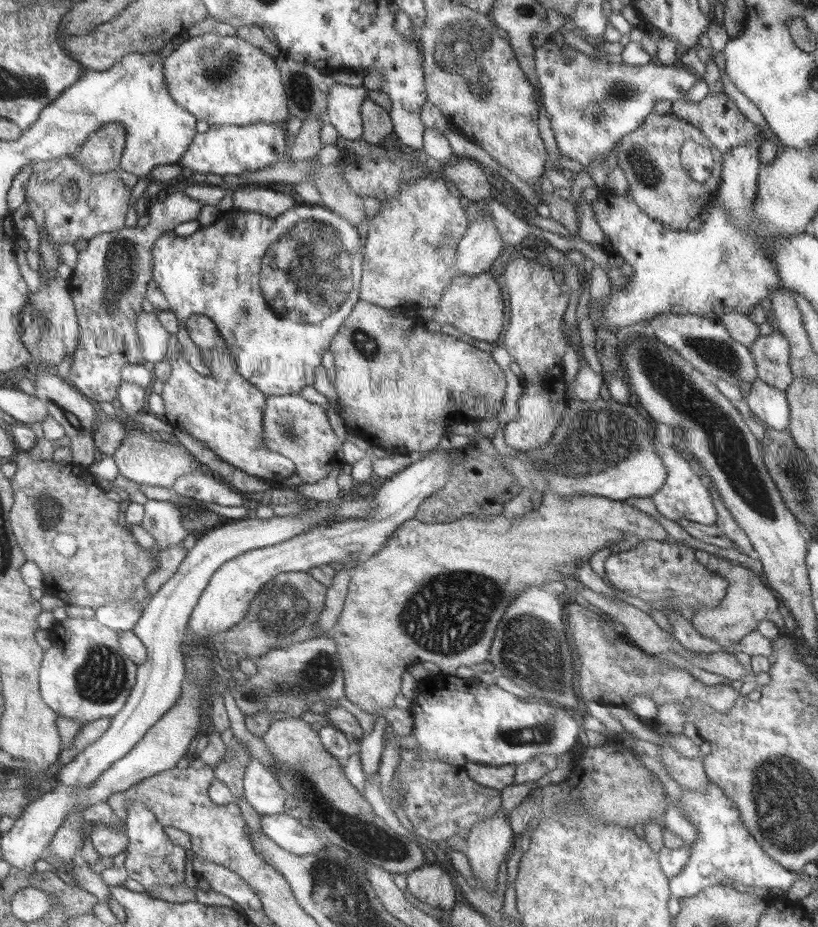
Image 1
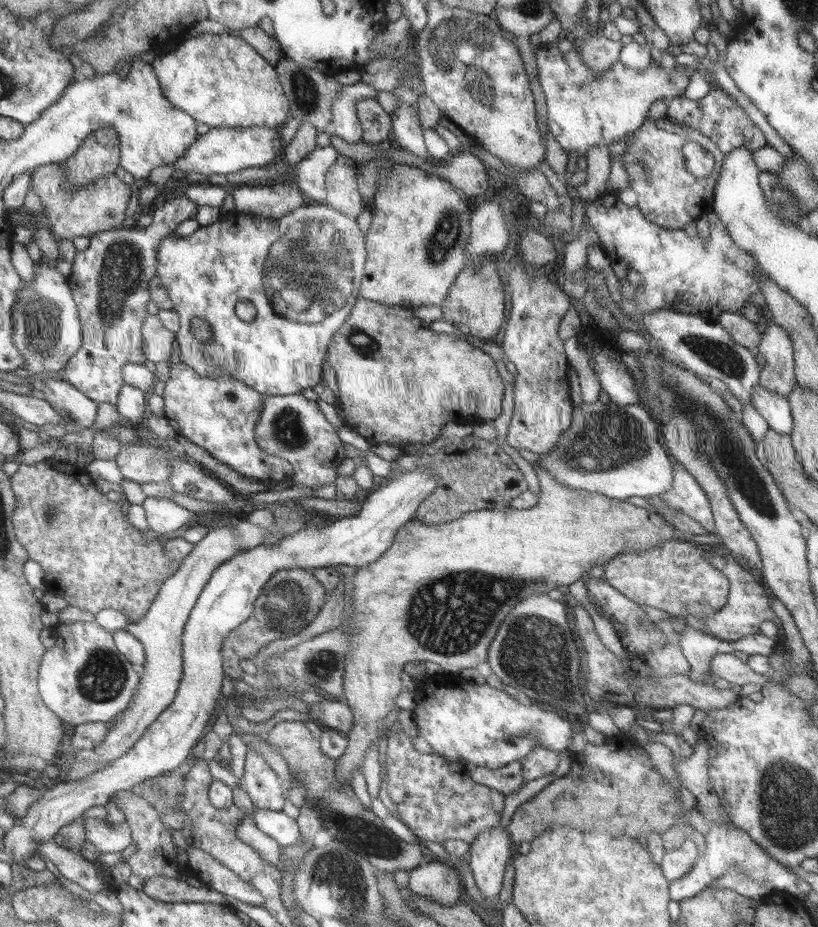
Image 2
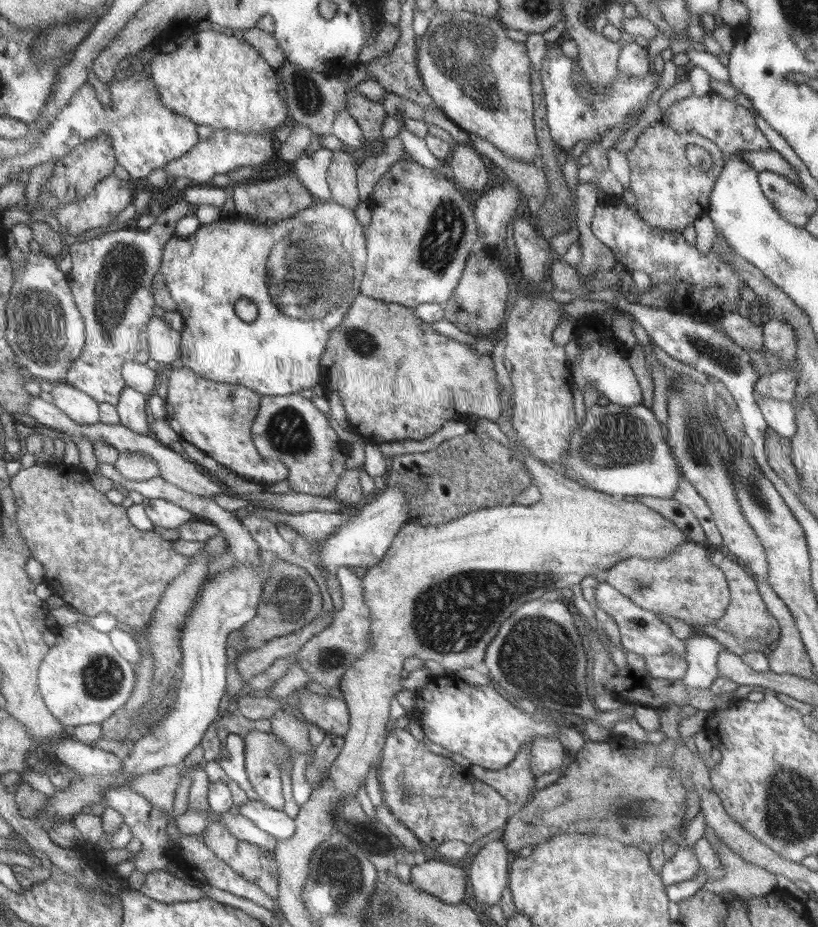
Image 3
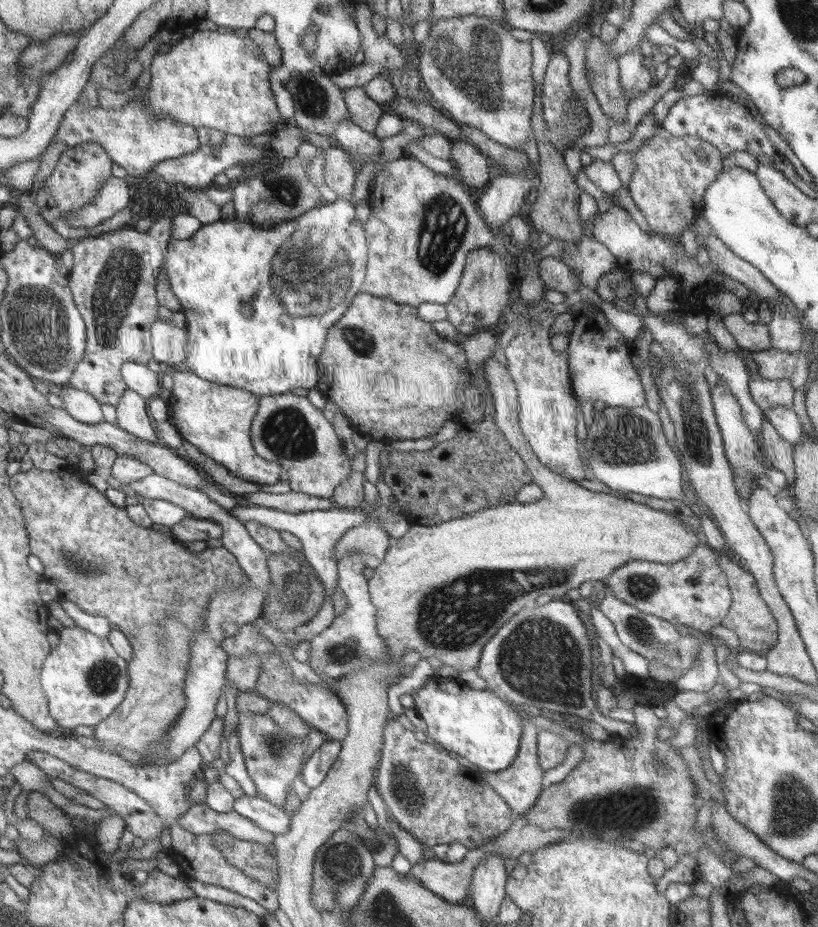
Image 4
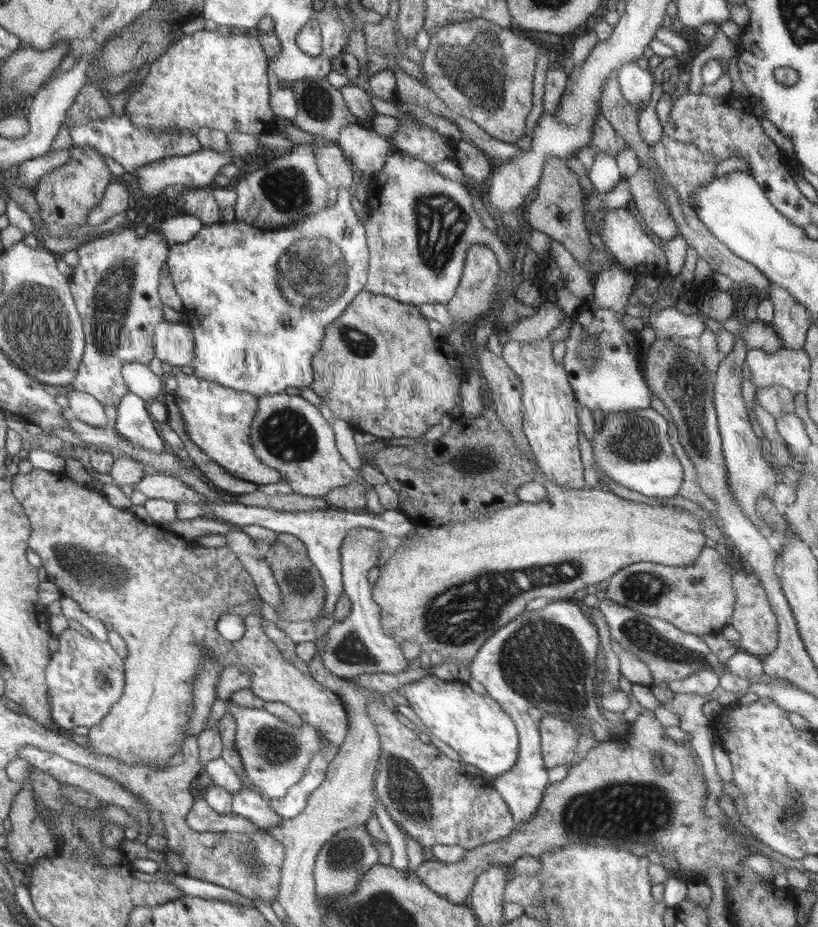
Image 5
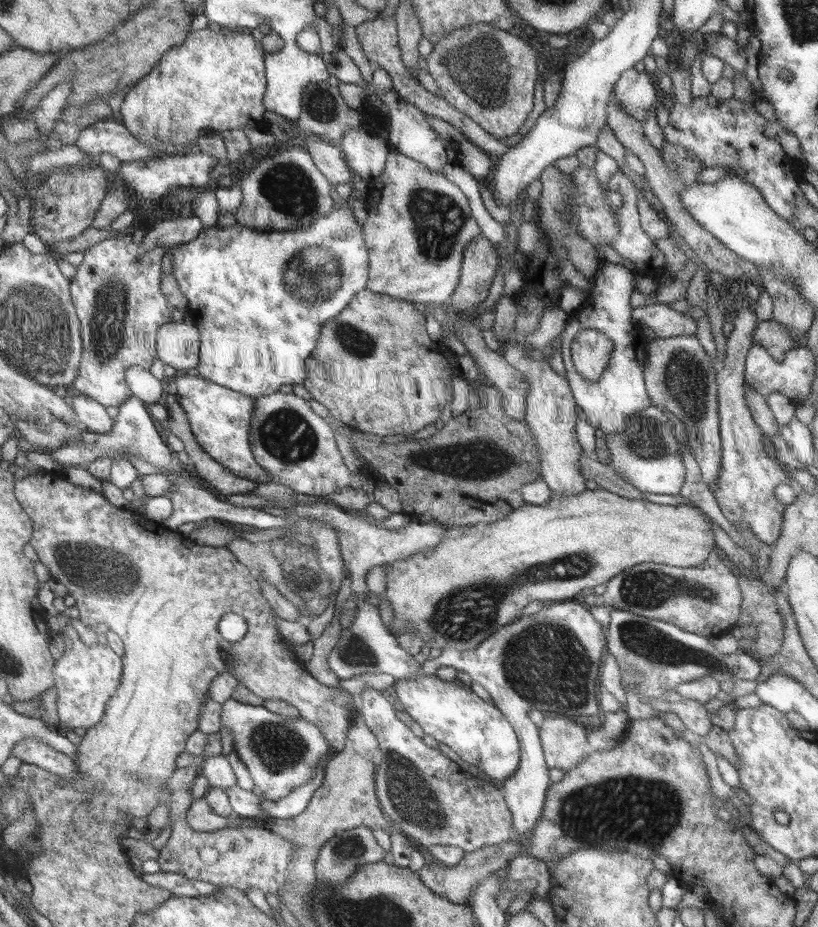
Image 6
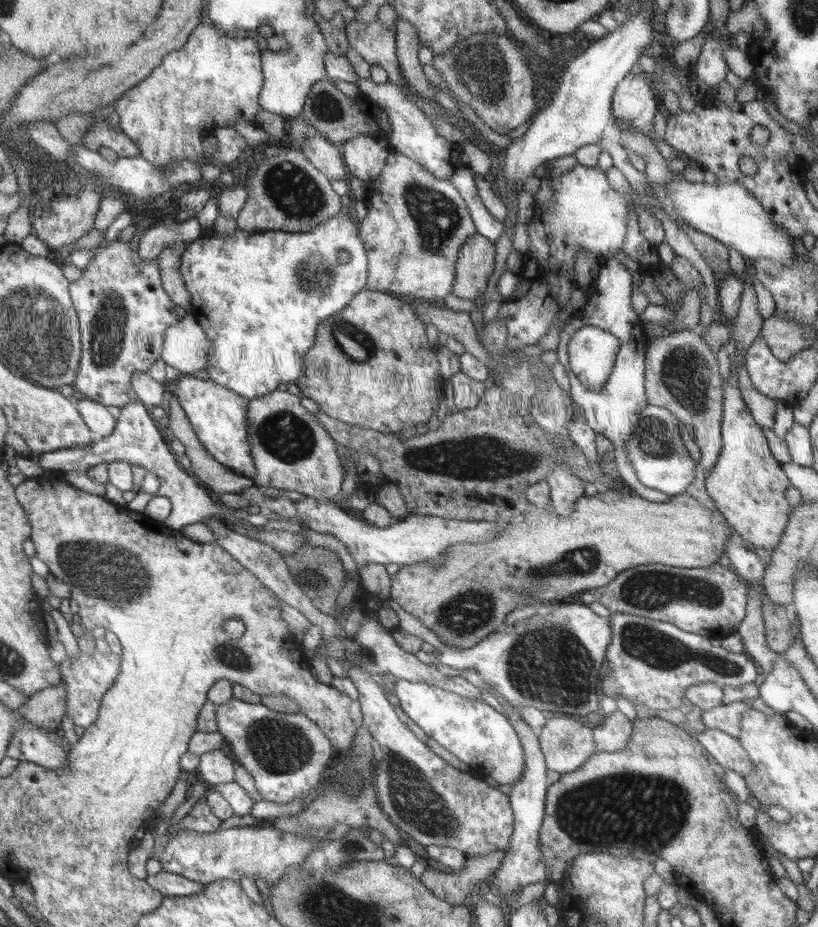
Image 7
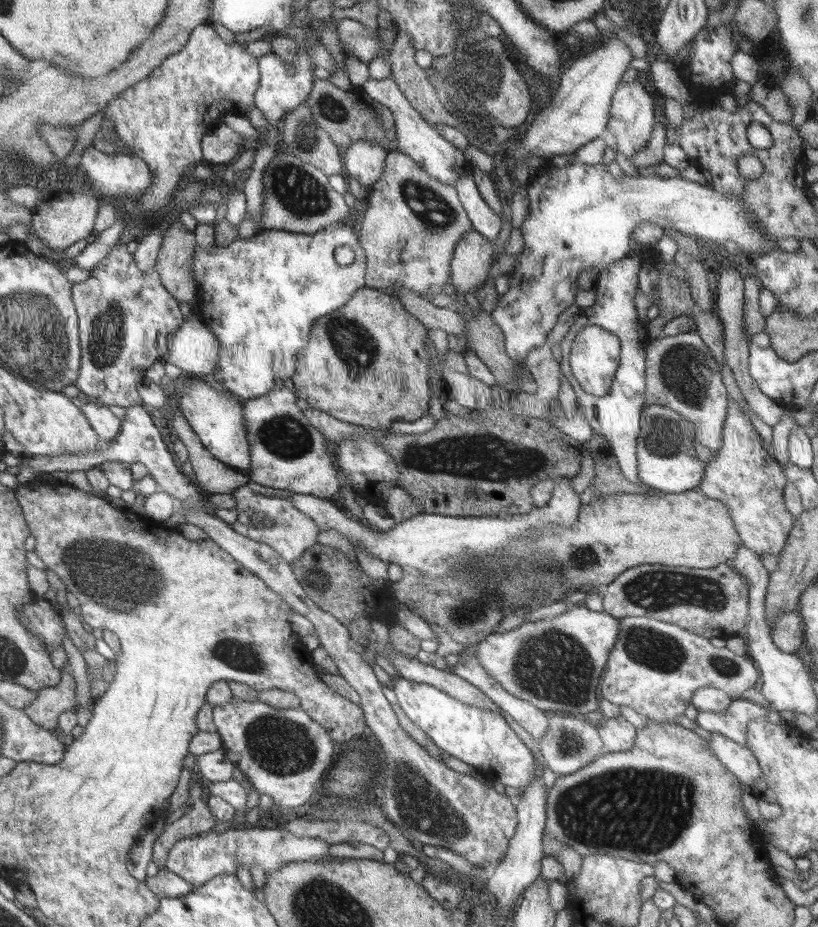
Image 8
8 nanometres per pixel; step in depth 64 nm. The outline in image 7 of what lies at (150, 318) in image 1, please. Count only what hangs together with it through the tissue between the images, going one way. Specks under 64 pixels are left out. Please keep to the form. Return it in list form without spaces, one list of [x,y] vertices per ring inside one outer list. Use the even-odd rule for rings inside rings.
[[[195,314],[187,315],[165,331],[162,360],[180,374],[193,375],[208,366],[211,340],[199,325]]]

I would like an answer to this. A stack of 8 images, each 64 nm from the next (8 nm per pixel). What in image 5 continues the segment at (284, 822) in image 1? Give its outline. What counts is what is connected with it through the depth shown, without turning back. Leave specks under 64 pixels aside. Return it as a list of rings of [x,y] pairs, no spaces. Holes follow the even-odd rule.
[[[247,788],[233,792],[231,810],[266,831],[277,827],[284,820],[271,809],[270,802],[259,792]]]

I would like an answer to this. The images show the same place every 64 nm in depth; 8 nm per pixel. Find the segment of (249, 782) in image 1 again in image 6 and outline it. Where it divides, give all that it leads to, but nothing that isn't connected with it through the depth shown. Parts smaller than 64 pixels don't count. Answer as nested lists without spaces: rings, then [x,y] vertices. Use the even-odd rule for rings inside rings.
[[[230,699],[223,702],[221,710],[221,726],[225,726],[234,736],[234,748],[238,758],[247,766],[252,780],[255,782],[255,791],[262,800],[281,800],[294,788],[309,782],[317,772],[317,766],[324,756],[331,752],[332,746],[326,736],[314,723],[300,716],[298,718],[285,717],[280,713],[272,712],[262,705],[246,704],[239,700]]]

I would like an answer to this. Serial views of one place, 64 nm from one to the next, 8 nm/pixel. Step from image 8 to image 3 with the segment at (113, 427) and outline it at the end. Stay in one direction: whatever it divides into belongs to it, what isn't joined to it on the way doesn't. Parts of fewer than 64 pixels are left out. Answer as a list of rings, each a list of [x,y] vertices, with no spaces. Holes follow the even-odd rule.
[[[65,383],[52,384],[52,391],[49,394],[53,398],[52,404],[76,424],[92,426],[100,420],[99,403],[88,394]]]

